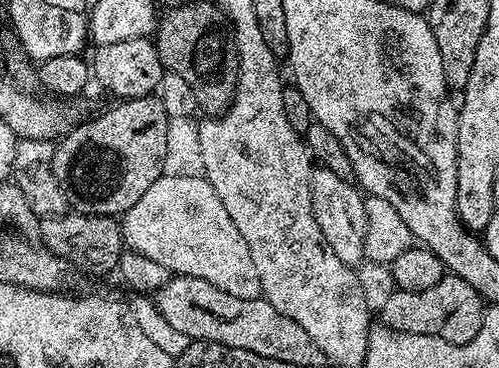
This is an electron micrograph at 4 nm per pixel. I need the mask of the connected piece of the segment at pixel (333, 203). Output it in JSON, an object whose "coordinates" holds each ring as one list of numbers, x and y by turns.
{"coordinates":[[314,167,310,171,310,194,312,195,312,215,316,215,316,223,320,223,320,231,336,251,336,259,351,267,358,267,366,257,364,235,368,235,368,215,366,214,366,197,359,186,344,183,339,176,323,167]]}

